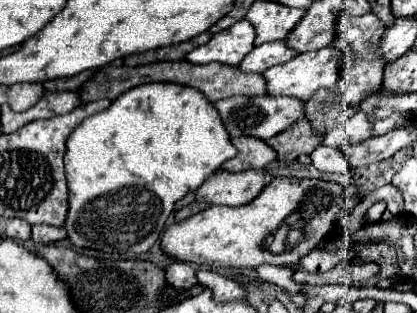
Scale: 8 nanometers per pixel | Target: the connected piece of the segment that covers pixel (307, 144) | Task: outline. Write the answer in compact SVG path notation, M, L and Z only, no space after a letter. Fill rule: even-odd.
M300 119L286 131L278 133L276 137L270 137L268 145L276 149L280 161L292 161L300 153L312 153L322 141L324 141L324 133L316 133L312 125L308 125L308 121Z

